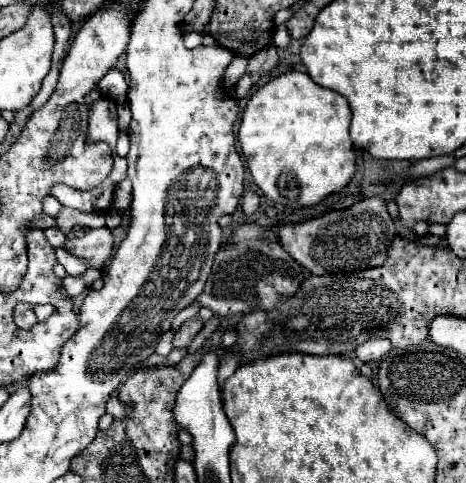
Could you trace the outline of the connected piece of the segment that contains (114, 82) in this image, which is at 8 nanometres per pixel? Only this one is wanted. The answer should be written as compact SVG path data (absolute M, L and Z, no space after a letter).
M112 68L104 78L102 82L98 84L102 96L106 98L112 98L116 102L126 102L126 92L128 92L128 84L124 80L124 76L120 76L120 72L116 68Z

